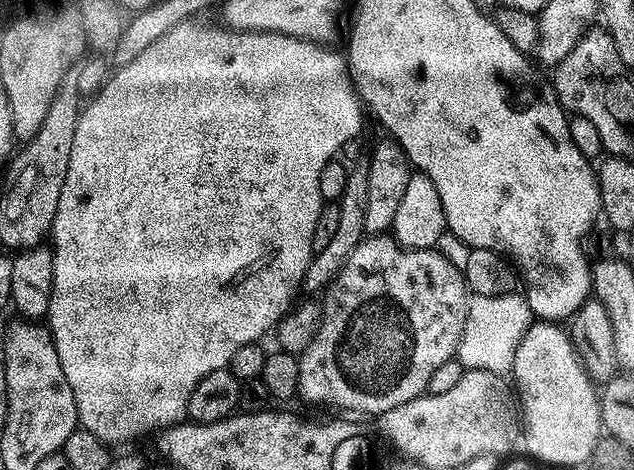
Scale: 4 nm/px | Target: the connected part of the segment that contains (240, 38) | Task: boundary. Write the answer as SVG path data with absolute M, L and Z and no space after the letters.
M186 23L186 24L184 24L184 25L176 25L176 26L175 26L175 27L174 27L174 28L173 28L173 29L172 29L172 30L171 30L171 31L167 31L167 35L163 35L163 39L155 39L155 43L151 43L151 47L147 47L147 51L139 51L139 55L135 55L135 59L131 59L131 60L130 60L130 61L129 61L129 62L128 62L128 63L127 63L127 64L126 64L126 65L123 65L123 66L120 66L120 68L118 68L118 69L117 69L117 70L116 70L116 72L114 72L114 73L113 73L113 74L112 74L112 76L110 76L110 78L109 78L109 80L108 80L108 81L106 81L106 82L105 82L105 85L104 85L104 86L103 86L103 88L102 88L102 89L101 89L101 90L99 90L99 91L98 91L98 93L96 93L96 94L95 94L95 96L93 96L93 97L92 97L92 98L91 98L91 100L90 100L90 101L89 101L89 102L88 102L88 104L86 104L86 105L85 105L85 106L84 106L84 108L82 108L82 109L81 109L81 110L80 110L80 117L79 117L79 119L78 119L78 125L77 125L77 126L76 126L76 127L75 127L75 137L74 137L74 138L73 138L73 140L71 140L71 142L72 142L72 146L71 146L71 155L70 155L70 163L69 163L69 166L68 166L68 167L67 167L67 173L66 173L66 178L65 178L65 179L63 179L63 187L62 187L62 193L61 193L61 194L60 194L60 195L59 195L59 201L58 201L58 209L57 209L57 210L56 210L56 211L55 211L55 215L54 215L54 221L53 221L53 225L52 225L52 228L51 228L51 238L52 238L52 237L53 237L53 241L52 241L52 240L51 240L51 248L52 248L52 250L53 250L53 290L52 290L52 291L51 291L51 303L50 303L50 304L49 304L49 312L48 312L48 314L47 314L47 324L48 324L48 326L49 326L49 332L50 332L50 333L52 333L52 334L53 334L53 342L54 342L54 343L55 343L55 351L59 351L59 363L63 363L63 375L64 375L64 376L65 376L65 378L66 378L66 379L67 379L67 383L68 383L68 384L69 384L69 386L70 386L70 387L71 387L71 391L72 391L72 392L73 392L73 394L74 394L74 395L75 395L75 407L76 407L76 408L77 408L77 419L78 419L78 422L79 422L79 425L80 425L80 428L82 428L82 429L86 429L86 430L87 430L87 431L91 431L91 435L95 435L95 436L96 436L96 437L97 437L97 438L98 438L98 439L99 439L99 440L101 440L101 441L103 441L103 442L106 442L106 443L114 443L114 442L113 442L113 441L125 441L125 440L127 440L127 439L128 439L128 437L141 437L141 436L143 436L143 435L144 435L144 433L145 433L145 429L157 429L157 428L158 428L158 429L157 429L157 430L160 430L160 429L161 429L161 428L162 428L162 427L165 427L165 426L168 426L168 425L169 425L169 424L170 424L170 423L175 423L175 422L178 422L178 421L179 421L179 420L180 420L180 417L179 417L179 415L180 415L180 416L184 416L184 415L185 415L185 414L186 414L186 412L185 412L185 402L186 402L186 400L187 400L187 398L188 398L188 397L189 397L189 396L190 396L190 395L191 395L191 391L193 391L193 390L194 390L194 389L195 389L195 383L199 383L199 379L203 379L203 375L211 375L211 371L219 371L219 370L220 370L220 369L223 369L223 368L226 368L226 366L228 366L228 364L229 364L229 360L230 360L230 359L231 359L231 355L235 355L235 351L239 351L239 347L247 347L247 346L248 346L248 345L252 345L252 344L254 344L254 343L257 343L257 342L260 342L260 341L261 341L261 340L262 340L262 338L261 338L261 336L263 336L263 335L264 335L264 333L265 333L265 332L267 332L267 331L268 331L268 329L269 329L269 332L270 332L270 330L272 330L272 329L273 329L273 328L274 328L274 326L276 326L276 324L277 324L277 322L278 322L278 321L280 321L280 320L281 320L281 318L282 318L282 317L284 317L284 316L285 316L285 314L286 314L286 313L288 313L288 312L289 312L289 310L290 310L290 308L291 308L291 306L292 306L292 305L293 305L293 304L294 304L294 301L293 301L293 296L295 296L295 295L296 295L296 293L297 293L297 288L298 288L298 289L299 289L299 290L300 290L300 289L301 289L301 288L302 288L302 286L304 286L304 284L305 284L305 272L306 272L306 271L307 271L307 267L308 267L308 266L309 266L309 264L310 264L310 263L311 263L311 262L312 262L312 261L313 261L313 259L314 259L314 256L315 256L315 254L314 254L314 251L313 251L313 240L314 240L314 239L315 239L315 223L316 223L316 221L318 221L318 220L319 220L319 211L320 211L320 210L321 210L321 207L322 207L322 204L323 204L323 202L322 202L322 200L321 200L321 196L320 196L320 195L319 195L319 175L323 175L323 167L327 167L327 163L328 163L328 162L329 162L329 161L332 161L332 160L334 160L334 158L336 158L336 157L337 157L337 156L338 156L338 154L340 154L340 151L341 151L341 148L342 148L342 147L343 147L343 143L347 143L347 142L348 142L348 141L352 141L352 140L354 140L354 138L356 138L356 137L357 137L357 136L358 136L358 135L357 135L357 134L356 134L356 133L357 133L357 132L359 132L359 131L360 131L360 129L361 129L361 109L362 109L362 113L363 113L363 102L362 102L362 100L361 100L361 98L360 98L360 97L358 97L358 95L357 95L357 88L355 88L355 87L354 87L354 85L353 85L353 81L352 81L352 80L351 80L351 78L349 78L349 62L348 62L348 60L346 60L346 58L345 58L345 57L344 57L344 56L342 56L342 54L341 54L341 57L340 57L340 55L339 55L339 54L337 54L337 53L336 53L336 51L335 51L335 50L333 50L333 47L326 47L326 46L325 46L325 45L324 45L324 44L321 44L321 43L318 43L318 42L315 42L315 41L304 41L304 40L303 40L303 38L301 38L301 37L292 37L292 36L291 36L291 35L283 35L283 34L282 34L282 33L246 33L246 32L244 32L244 31L230 31L230 30L229 30L229 29L228 29L228 28L225 28L225 27L220 27L220 28L221 28L221 29L208 29L208 27L207 27L207 26L205 26L205 25L193 25L193 24L197 24L197 23Z

